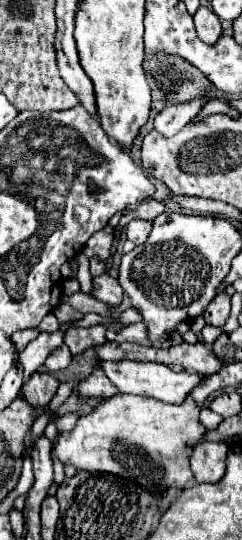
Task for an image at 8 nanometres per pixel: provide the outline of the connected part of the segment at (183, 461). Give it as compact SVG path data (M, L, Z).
M119 394L99 404L93 414L79 418L73 432L61 434L53 456L77 470L121 474L121 478L129 478L149 494L163 498L167 490L183 490L193 482L189 458L205 432L207 428L199 422L199 408L193 398L175 406L153 398Z

